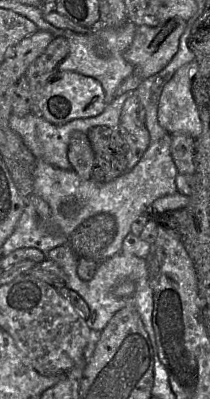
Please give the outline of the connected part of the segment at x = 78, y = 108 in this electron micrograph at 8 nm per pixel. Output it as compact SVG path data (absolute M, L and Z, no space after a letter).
M57 70L45 85L37 114L54 125L65 125L75 119L98 116L105 108L105 92L99 81L77 72Z

